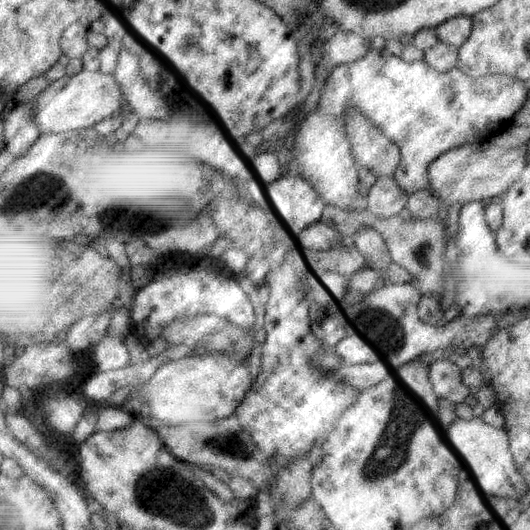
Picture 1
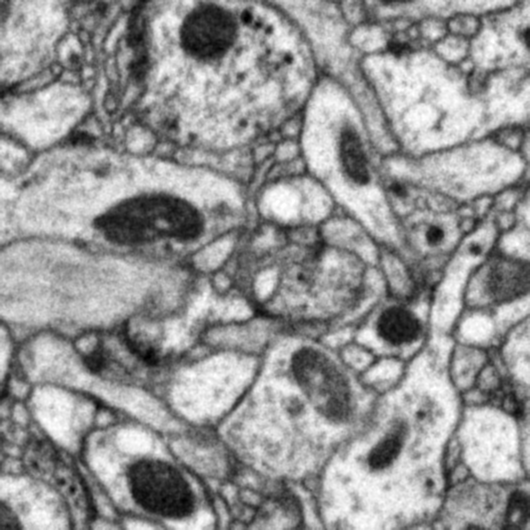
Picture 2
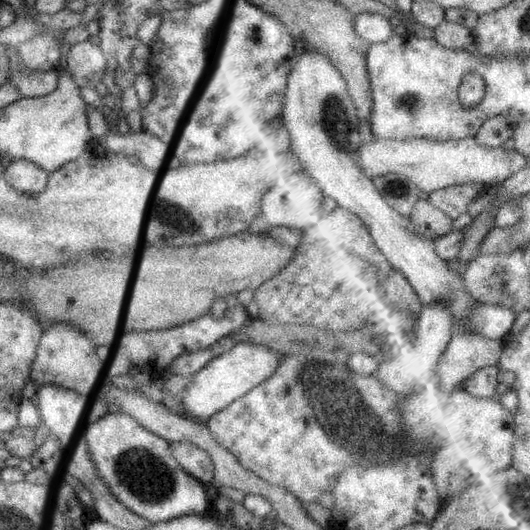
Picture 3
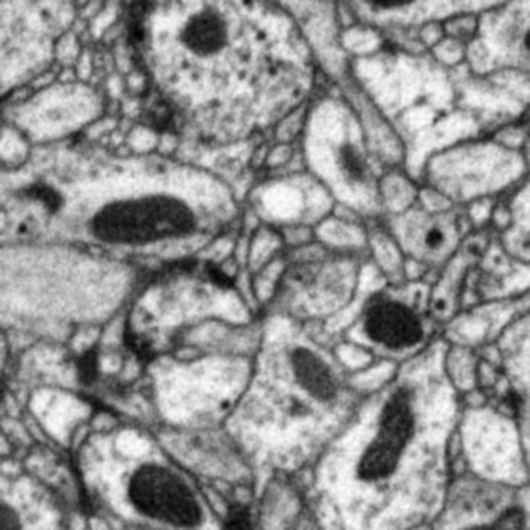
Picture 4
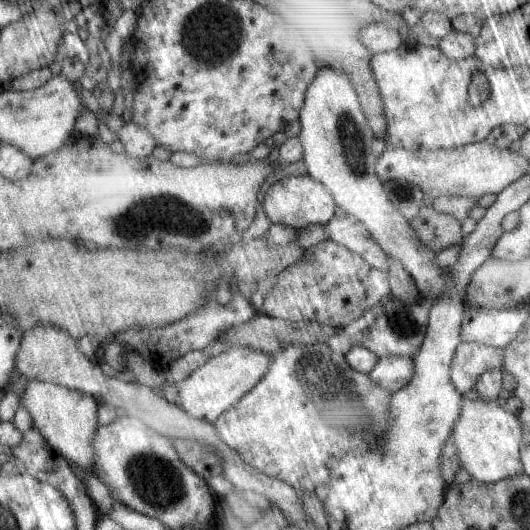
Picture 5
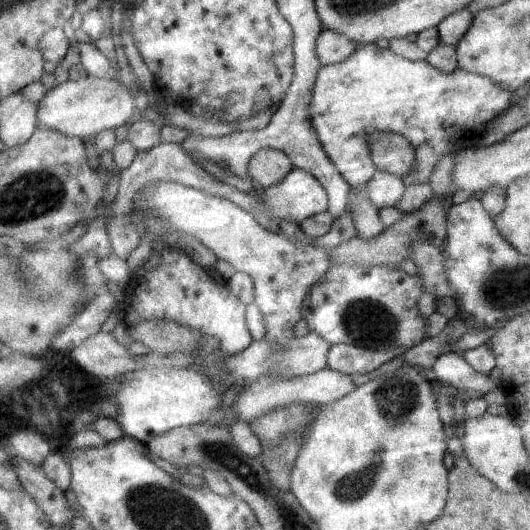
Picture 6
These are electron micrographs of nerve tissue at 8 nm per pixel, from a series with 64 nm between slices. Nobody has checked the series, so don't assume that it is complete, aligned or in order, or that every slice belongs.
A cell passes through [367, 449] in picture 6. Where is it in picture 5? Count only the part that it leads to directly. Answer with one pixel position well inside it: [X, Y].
[375, 495]

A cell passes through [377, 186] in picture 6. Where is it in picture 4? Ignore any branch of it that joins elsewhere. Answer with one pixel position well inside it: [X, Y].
[400, 194]

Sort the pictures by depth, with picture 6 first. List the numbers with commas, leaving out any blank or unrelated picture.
6, 1, 4, 2, 5, 3

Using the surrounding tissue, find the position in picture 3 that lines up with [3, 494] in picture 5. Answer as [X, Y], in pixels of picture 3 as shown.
[25, 504]

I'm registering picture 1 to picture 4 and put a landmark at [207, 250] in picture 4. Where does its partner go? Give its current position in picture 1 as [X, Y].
[214, 244]

